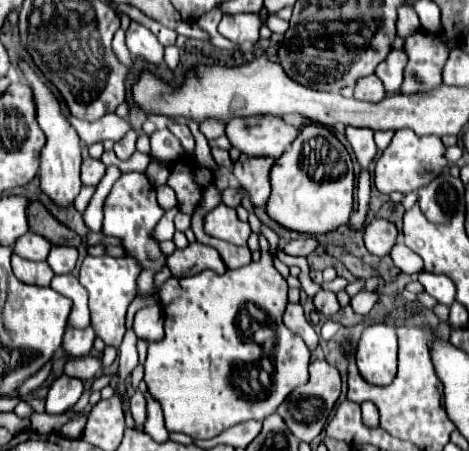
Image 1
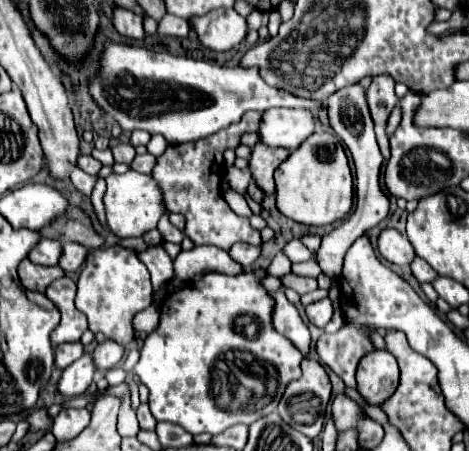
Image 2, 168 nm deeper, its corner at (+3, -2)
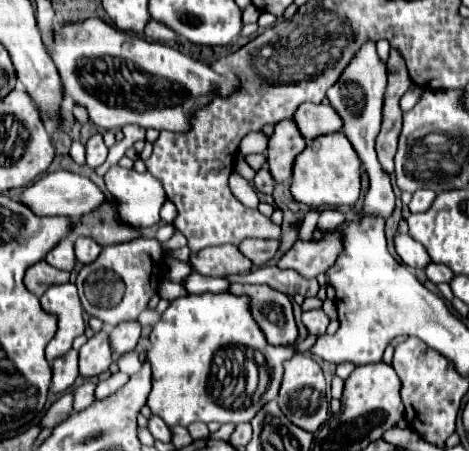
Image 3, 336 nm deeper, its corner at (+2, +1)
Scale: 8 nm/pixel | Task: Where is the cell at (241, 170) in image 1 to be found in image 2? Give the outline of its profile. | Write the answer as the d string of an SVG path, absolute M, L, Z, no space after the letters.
M257 143L253 147L253 155L249 161L249 169L253 173L255 183L267 193L275 193L275 179L273 173L275 169L289 157L289 149L285 147L269 147L265 143Z

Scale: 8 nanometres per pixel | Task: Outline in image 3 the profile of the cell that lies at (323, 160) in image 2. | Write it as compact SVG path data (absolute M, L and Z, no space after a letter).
M332 132L314 138L306 144L304 152L296 156L292 168L290 194L296 202L310 208L328 206L352 206L360 198L360 158L354 152L350 140L342 132Z

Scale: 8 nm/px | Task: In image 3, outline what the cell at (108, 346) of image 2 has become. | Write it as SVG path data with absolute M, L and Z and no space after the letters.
M136 320L134 322L118 324L118 326L114 326L110 330L108 338L110 338L110 346L112 346L112 352L114 352L114 358L118 358L118 356L134 350L136 338L140 336L140 330L142 330L142 326Z

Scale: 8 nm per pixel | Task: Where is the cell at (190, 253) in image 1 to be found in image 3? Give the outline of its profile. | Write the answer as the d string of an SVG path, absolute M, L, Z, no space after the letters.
M234 244L202 248L200 252L190 254L188 264L202 276L232 276L252 268L252 262Z

